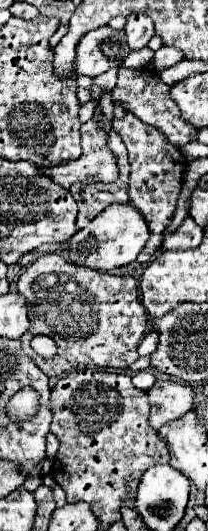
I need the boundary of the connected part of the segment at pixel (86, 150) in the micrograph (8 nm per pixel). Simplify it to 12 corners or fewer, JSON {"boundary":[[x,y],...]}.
{"boundary":[[111,121],[81,125],[83,155],[43,173],[65,189],[99,177],[111,183],[117,161],[105,143]]}

